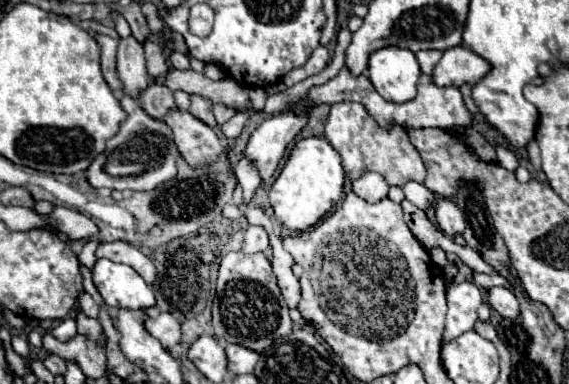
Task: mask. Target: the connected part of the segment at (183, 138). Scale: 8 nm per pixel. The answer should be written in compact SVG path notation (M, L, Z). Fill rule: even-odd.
M177 107L169 109L163 121L173 129L175 145L191 167L201 167L221 155L223 145L215 131L203 121L197 121L189 111L181 111Z

